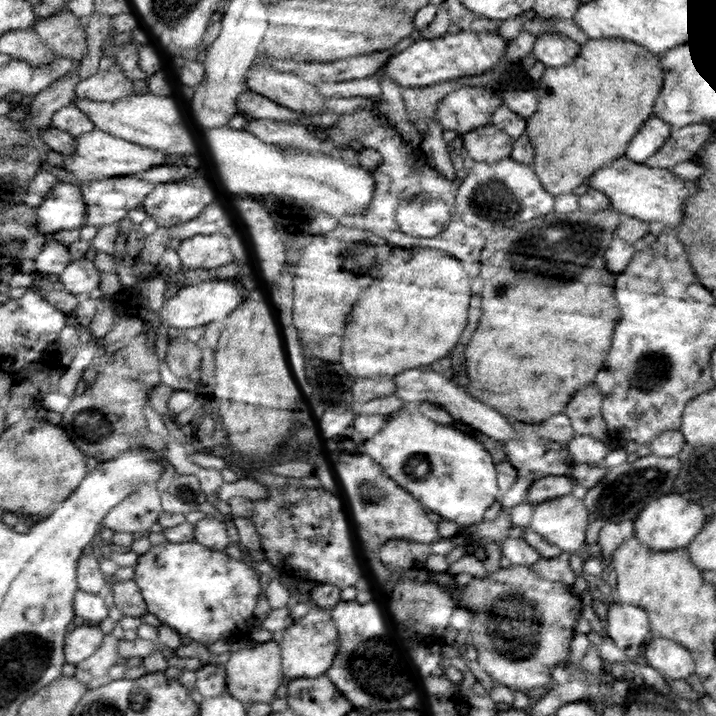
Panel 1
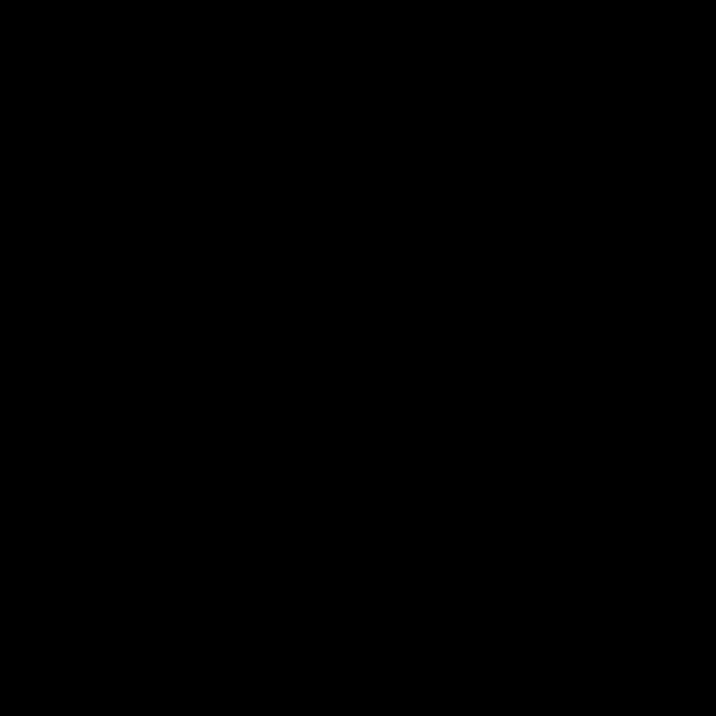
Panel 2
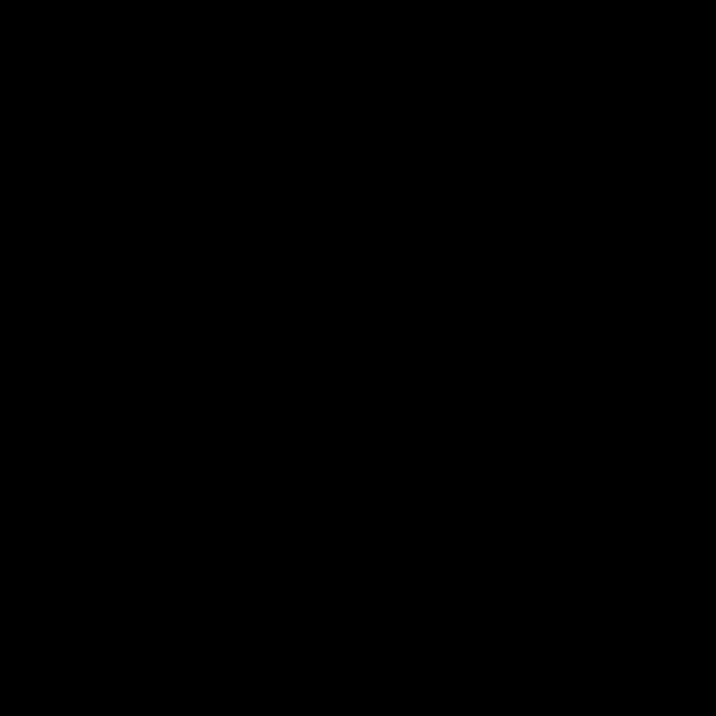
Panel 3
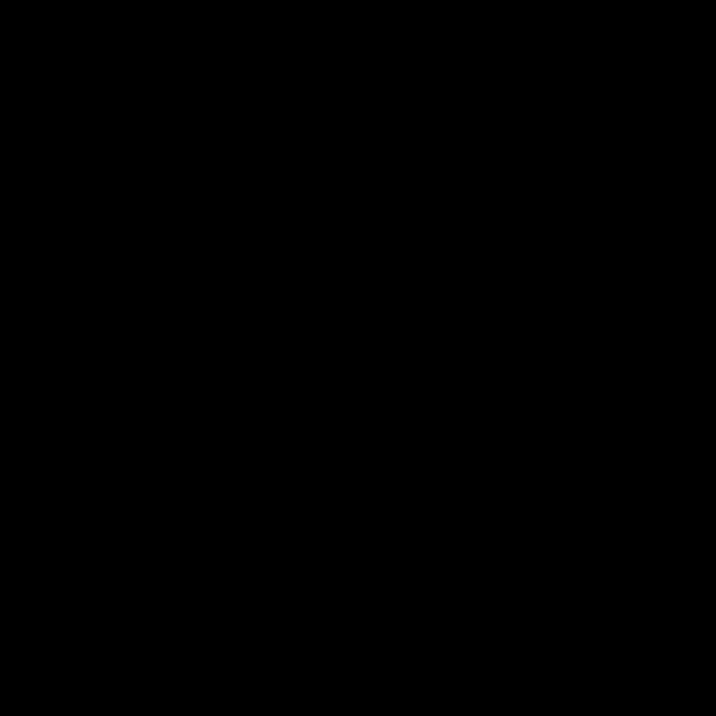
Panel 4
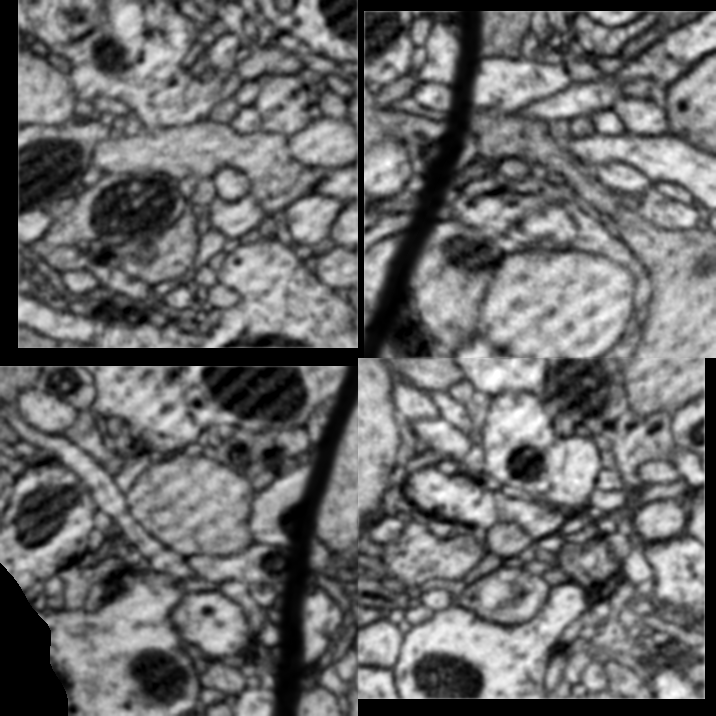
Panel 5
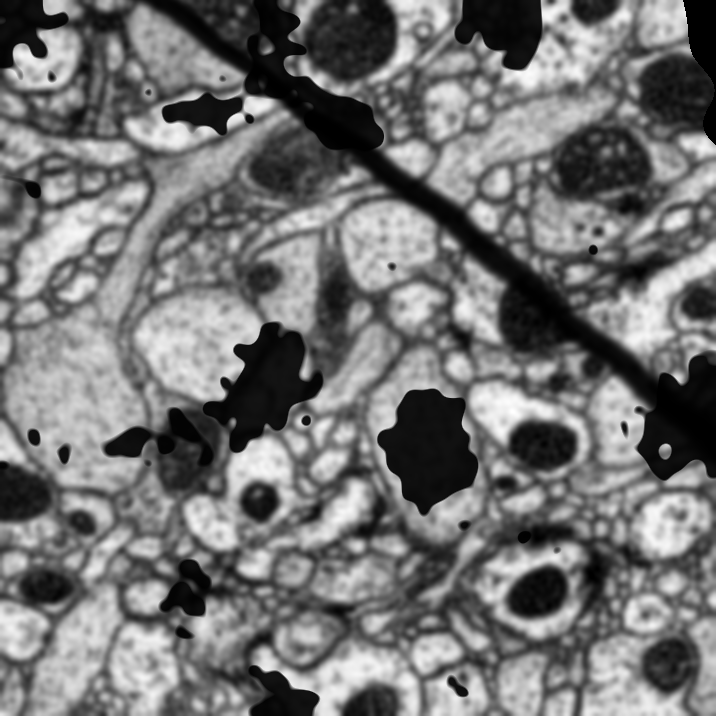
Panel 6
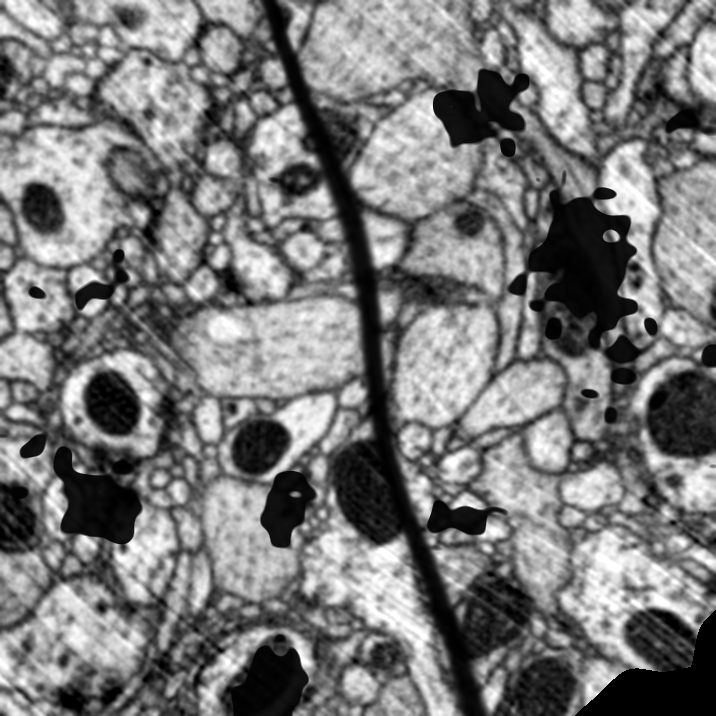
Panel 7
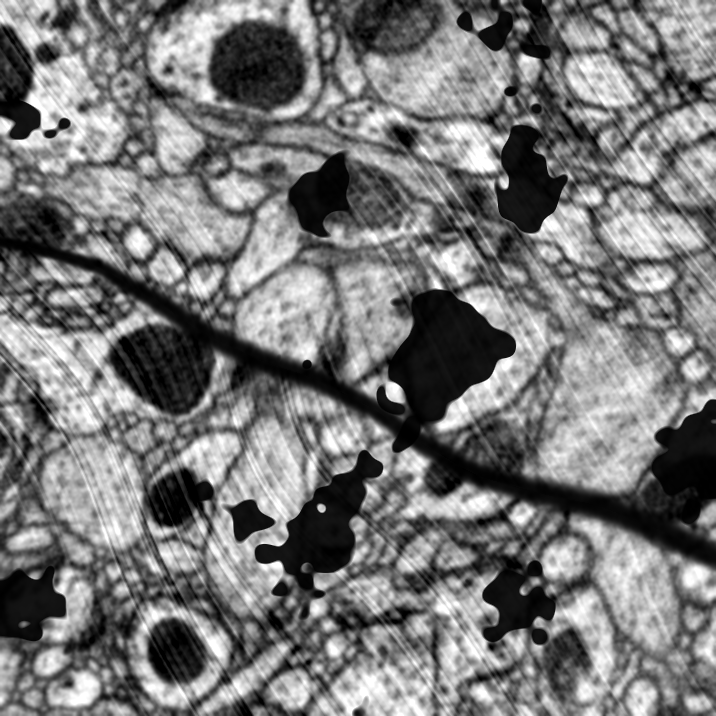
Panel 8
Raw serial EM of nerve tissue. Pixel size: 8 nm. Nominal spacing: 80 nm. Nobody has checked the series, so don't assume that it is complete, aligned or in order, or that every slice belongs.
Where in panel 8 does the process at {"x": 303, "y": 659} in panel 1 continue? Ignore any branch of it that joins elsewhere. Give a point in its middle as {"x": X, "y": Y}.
{"x": 290, "y": 689}

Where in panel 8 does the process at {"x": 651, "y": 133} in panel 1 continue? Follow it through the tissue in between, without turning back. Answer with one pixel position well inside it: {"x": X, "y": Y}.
{"x": 647, "y": 279}

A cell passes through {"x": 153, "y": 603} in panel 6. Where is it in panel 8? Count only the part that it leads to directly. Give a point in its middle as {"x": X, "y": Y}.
{"x": 564, "y": 560}

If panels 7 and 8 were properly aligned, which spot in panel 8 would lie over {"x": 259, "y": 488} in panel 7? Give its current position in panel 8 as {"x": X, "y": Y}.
{"x": 136, "y": 489}

